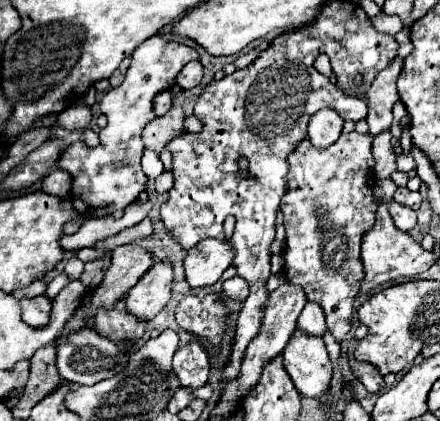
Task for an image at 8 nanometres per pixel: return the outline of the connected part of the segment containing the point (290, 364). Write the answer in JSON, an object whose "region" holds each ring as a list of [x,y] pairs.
{"region":[[[297,330],[283,350],[283,364],[303,396],[325,400],[331,382],[331,360],[321,338],[309,338]]]}

